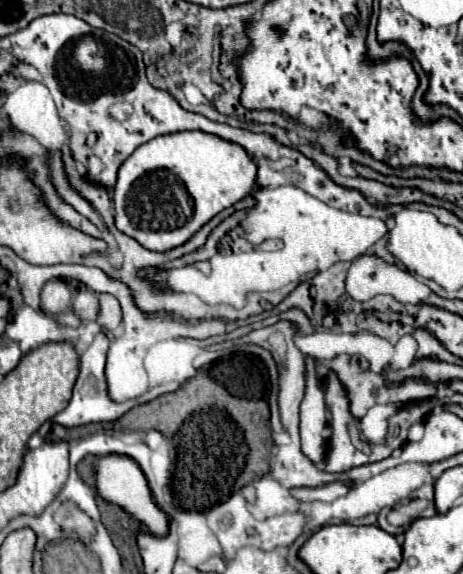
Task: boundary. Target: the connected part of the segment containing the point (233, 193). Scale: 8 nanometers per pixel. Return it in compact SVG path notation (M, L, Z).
M179 131L161 135L139 147L131 159L121 165L113 191L113 203L117 211L115 225L149 251L169 251L189 241L217 213L245 199L253 191L255 183L257 165L241 145L219 139L217 135L205 131Z

